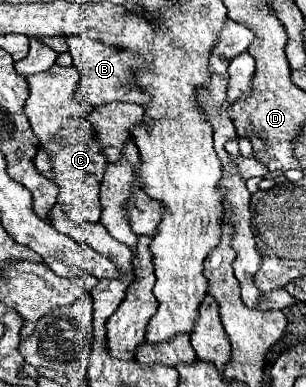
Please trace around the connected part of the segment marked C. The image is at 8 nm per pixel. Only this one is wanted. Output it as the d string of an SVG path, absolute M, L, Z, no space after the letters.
M53 66L45 72L33 74L27 78L29 82L29 98L25 106L25 114L31 122L35 136L39 138L41 150L49 154L53 166L53 182L59 186L57 204L63 206L65 214L75 220L75 224L102 224L101 202L99 202L99 186L105 174L107 158L101 154L99 142L89 126L83 126L83 118L93 110L89 104L81 104L73 100L77 90L79 72L69 66Z

